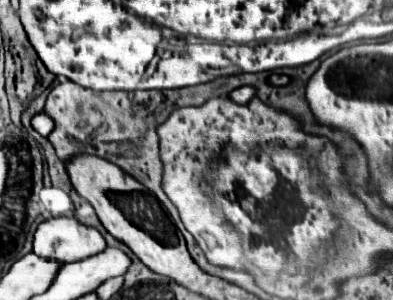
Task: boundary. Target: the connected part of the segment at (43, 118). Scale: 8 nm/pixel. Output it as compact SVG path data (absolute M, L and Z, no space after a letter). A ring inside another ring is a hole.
M38 112L34 118L32 118L32 126L36 132L40 132L42 136L48 136L52 130L54 130L54 120L46 114L46 112Z

